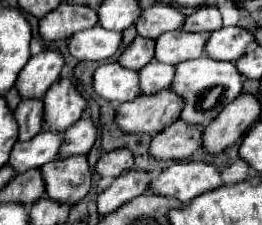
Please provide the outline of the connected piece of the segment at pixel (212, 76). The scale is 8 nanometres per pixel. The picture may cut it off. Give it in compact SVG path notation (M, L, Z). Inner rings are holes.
M200 56L196 60L186 60L176 66L176 74L172 84L168 86L174 94L178 94L184 100L184 108L180 112L180 120L204 128L210 124L220 110L230 104L234 98L240 96L242 92L242 76L234 68L232 62L218 62L208 56Z

